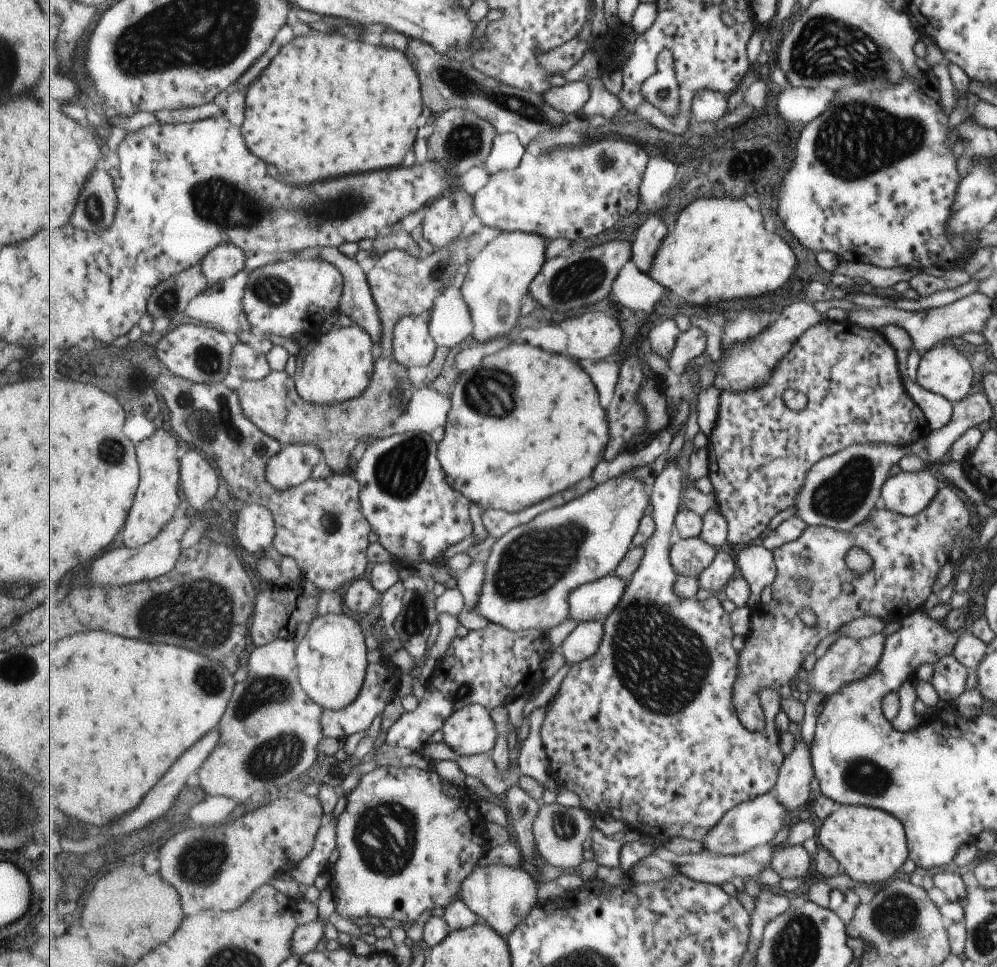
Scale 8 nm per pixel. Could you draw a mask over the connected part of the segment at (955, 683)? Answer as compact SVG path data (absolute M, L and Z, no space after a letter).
M942 653L941 658L933 664L933 677L929 683L939 699L949 704L965 689L967 673L951 653Z

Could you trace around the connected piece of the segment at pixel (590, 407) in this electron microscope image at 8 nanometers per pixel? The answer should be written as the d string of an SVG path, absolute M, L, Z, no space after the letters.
M519 341L511 344L509 348L505 348L503 352L495 354L495 356L487 356L479 364L468 371L461 373L456 382L452 386L452 408L445 427L446 433L443 439L438 443L439 462L443 469L447 472L450 484L454 486L458 492L465 494L469 501L478 505L482 510L495 508L496 510L505 510L509 513L519 513L527 508L531 508L535 504L541 503L549 496L575 486L579 480L587 478L595 466L603 460L607 442L611 442L611 432L609 432L609 422L607 422L607 412L603 410L601 402L599 402L599 392L595 390L595 384L591 380L591 376L573 360L569 355L551 354L543 348L527 344L527 342Z

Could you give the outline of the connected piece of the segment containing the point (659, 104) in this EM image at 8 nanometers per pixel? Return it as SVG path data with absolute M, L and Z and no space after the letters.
M663 49L656 58L656 70L642 86L645 98L652 102L660 114L681 116L680 84L676 77L674 52Z

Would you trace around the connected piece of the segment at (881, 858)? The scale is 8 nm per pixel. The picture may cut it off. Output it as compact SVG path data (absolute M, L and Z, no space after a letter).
M841 805L835 812L831 812L819 826L817 832L818 846L827 850L827 853L841 866L845 874L863 885L878 885L895 874L908 856L905 834L899 820L891 814L862 805Z

